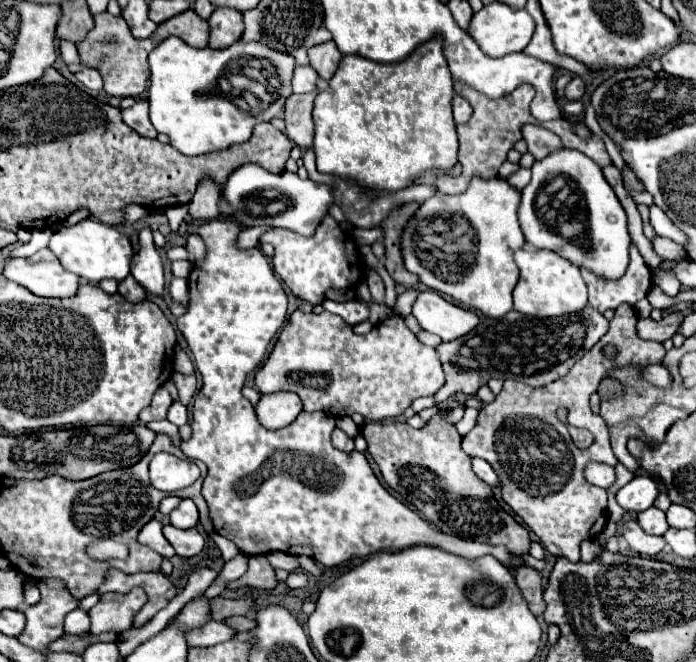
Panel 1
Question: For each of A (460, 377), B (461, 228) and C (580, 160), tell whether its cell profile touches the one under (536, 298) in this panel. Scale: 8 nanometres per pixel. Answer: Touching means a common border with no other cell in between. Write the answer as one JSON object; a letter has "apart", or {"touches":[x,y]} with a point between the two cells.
{"A":{"touches":[548,317]},"B":{"touches":[519,274]},"C":{"touches":[555,253]}}

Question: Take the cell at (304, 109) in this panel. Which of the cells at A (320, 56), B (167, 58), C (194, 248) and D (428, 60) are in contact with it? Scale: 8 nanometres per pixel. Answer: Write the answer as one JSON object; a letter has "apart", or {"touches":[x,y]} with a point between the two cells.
{"A":"apart","B":{"touches":[284,104]},"C":"apart","D":{"touches":[313,120]}}

